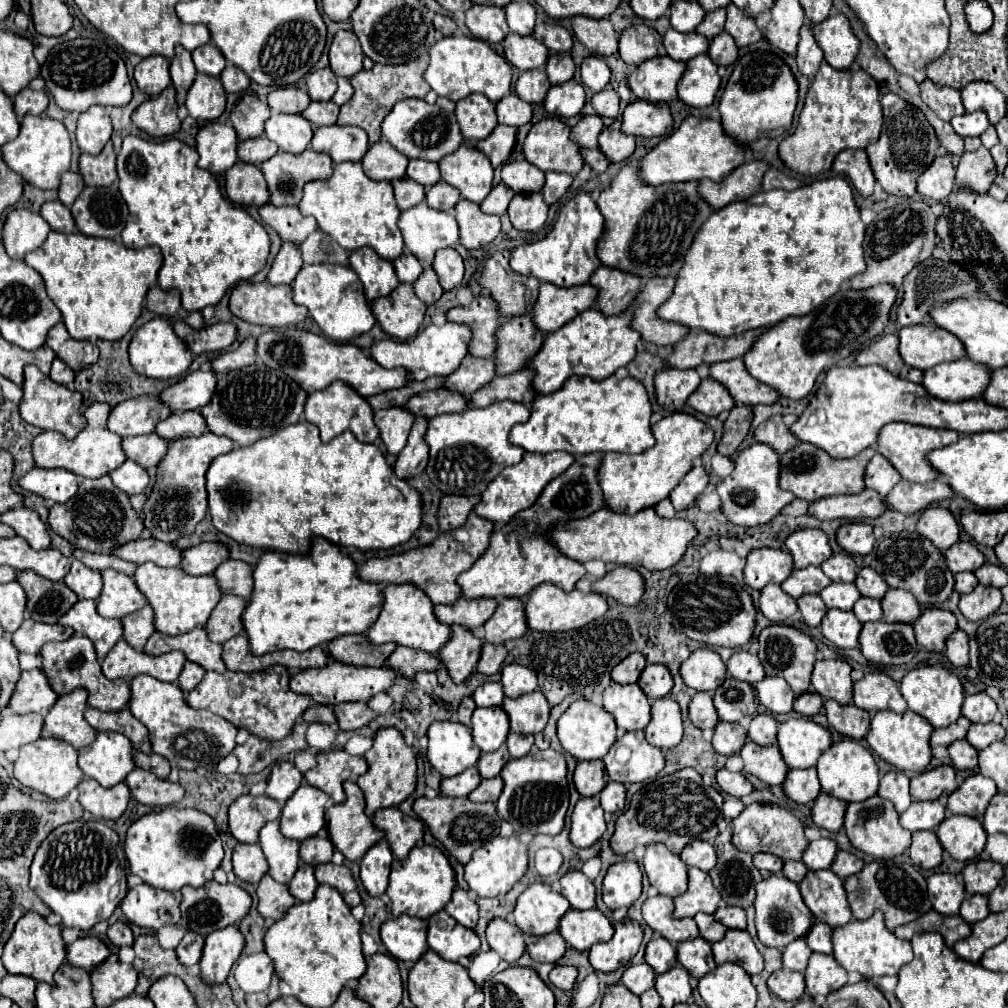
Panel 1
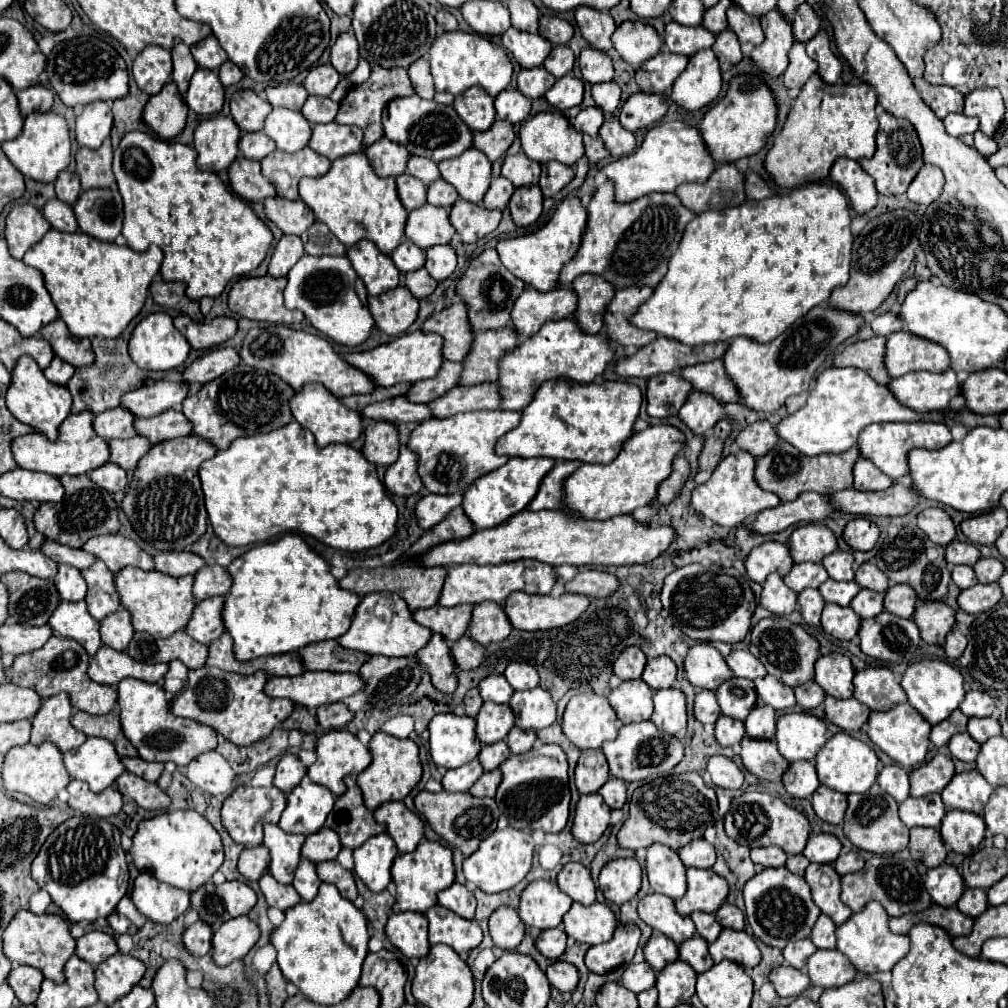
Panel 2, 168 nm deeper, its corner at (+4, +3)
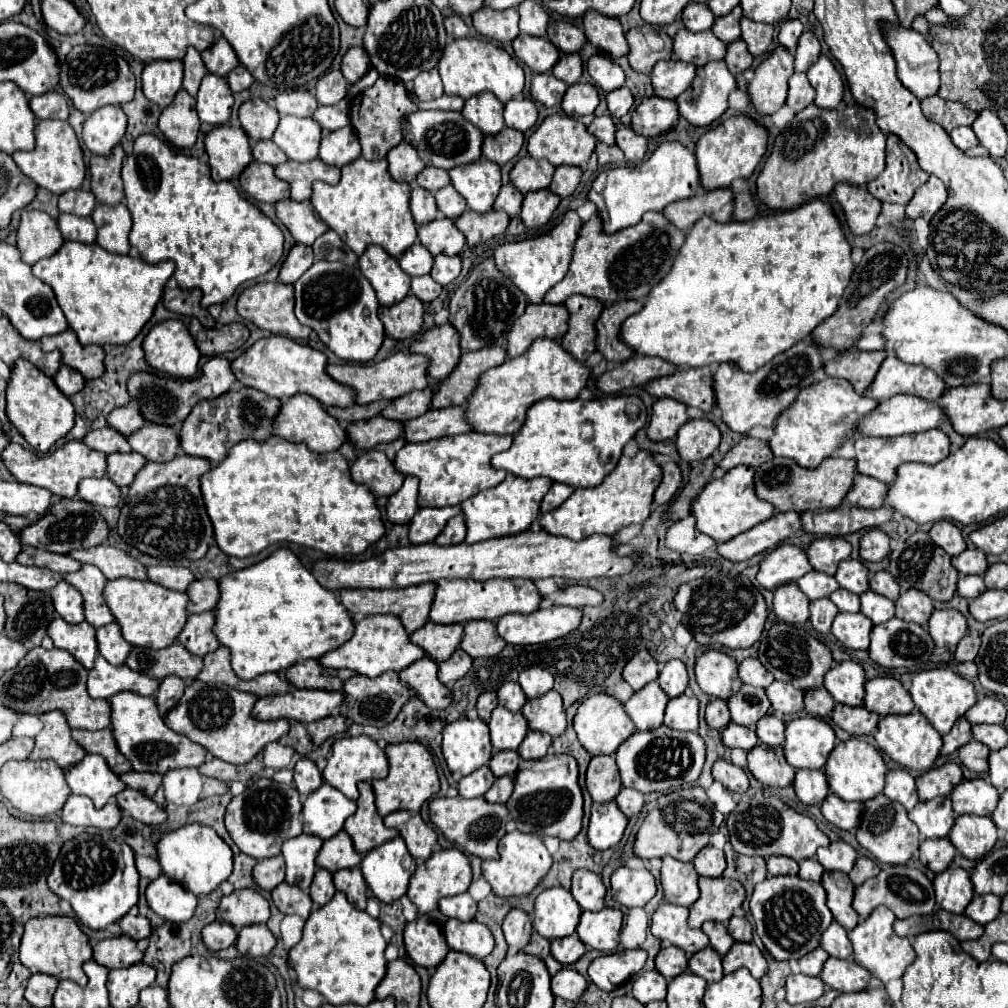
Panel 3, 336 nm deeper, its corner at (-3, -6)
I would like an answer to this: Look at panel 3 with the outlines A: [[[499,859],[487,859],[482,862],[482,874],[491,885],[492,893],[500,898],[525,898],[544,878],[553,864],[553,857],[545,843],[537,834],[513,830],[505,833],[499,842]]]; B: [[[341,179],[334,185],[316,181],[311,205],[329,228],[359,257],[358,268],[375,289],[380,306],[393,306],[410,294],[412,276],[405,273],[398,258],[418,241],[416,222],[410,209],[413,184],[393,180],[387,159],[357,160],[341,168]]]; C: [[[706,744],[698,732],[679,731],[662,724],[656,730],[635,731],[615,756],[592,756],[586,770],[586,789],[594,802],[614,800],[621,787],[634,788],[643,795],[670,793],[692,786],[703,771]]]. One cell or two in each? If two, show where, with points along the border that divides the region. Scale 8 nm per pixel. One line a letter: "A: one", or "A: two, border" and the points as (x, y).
A: one
B: two, border (360, 257), (362, 252), (371, 243), (376, 243), (397, 259)
C: two, border (615, 756), (618, 771), (622, 786)

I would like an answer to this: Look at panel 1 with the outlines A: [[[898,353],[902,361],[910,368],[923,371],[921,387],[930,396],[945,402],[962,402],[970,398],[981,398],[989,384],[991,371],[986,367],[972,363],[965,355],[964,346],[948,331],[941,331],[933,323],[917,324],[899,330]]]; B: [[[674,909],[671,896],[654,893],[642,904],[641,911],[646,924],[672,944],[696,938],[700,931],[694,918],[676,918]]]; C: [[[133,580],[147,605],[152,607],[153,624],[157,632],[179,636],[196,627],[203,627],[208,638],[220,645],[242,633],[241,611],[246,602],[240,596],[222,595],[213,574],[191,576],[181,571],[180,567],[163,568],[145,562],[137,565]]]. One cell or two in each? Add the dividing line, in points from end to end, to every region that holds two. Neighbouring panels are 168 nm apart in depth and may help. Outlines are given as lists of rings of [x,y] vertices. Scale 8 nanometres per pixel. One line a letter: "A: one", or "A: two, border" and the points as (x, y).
A: two, border (966, 356), (954, 361), (937, 363), (923, 371)
B: one
C: two, border (223, 595), (212, 608), (203, 627)

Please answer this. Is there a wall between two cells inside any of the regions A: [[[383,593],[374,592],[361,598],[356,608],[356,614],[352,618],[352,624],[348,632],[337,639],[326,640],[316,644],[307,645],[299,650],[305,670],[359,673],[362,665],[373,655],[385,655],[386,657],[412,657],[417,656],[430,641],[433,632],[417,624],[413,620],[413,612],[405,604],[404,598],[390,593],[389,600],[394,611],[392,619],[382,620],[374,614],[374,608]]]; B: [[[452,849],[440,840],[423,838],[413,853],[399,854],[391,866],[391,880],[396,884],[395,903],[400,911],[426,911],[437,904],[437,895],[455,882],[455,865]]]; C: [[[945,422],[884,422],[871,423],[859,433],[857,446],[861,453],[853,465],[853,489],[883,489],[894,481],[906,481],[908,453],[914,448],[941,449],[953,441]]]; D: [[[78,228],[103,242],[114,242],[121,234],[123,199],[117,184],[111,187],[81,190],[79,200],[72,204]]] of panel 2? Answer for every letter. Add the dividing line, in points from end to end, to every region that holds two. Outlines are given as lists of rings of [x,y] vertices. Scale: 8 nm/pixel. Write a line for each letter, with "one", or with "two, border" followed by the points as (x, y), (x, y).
A: two, border (336, 640), (346, 648), (352, 648), (371, 655)
B: one
C: two, border (861, 456), (867, 458), (894, 480)
D: one

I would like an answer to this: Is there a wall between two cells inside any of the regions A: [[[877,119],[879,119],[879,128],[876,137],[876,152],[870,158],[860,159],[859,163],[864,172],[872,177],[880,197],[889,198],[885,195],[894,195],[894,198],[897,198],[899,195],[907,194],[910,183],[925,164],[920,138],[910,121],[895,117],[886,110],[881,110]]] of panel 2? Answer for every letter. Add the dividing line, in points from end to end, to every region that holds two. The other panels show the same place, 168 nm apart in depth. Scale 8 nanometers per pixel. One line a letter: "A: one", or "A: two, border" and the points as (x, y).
A: one

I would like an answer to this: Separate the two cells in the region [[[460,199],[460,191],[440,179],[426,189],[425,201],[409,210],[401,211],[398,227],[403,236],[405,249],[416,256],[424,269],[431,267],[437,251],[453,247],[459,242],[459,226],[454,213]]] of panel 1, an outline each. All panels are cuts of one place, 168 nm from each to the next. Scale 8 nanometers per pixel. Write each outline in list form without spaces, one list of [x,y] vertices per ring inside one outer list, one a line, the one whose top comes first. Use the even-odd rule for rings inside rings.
[[[441,179],[426,189],[425,201],[434,210],[454,214],[456,204],[458,204],[460,199],[460,191],[457,191],[451,184],[445,183]]]
[[[426,201],[401,211],[398,227],[405,249],[416,256],[424,269],[431,267],[437,251],[453,247],[459,242],[459,226],[455,215],[434,210]]]

